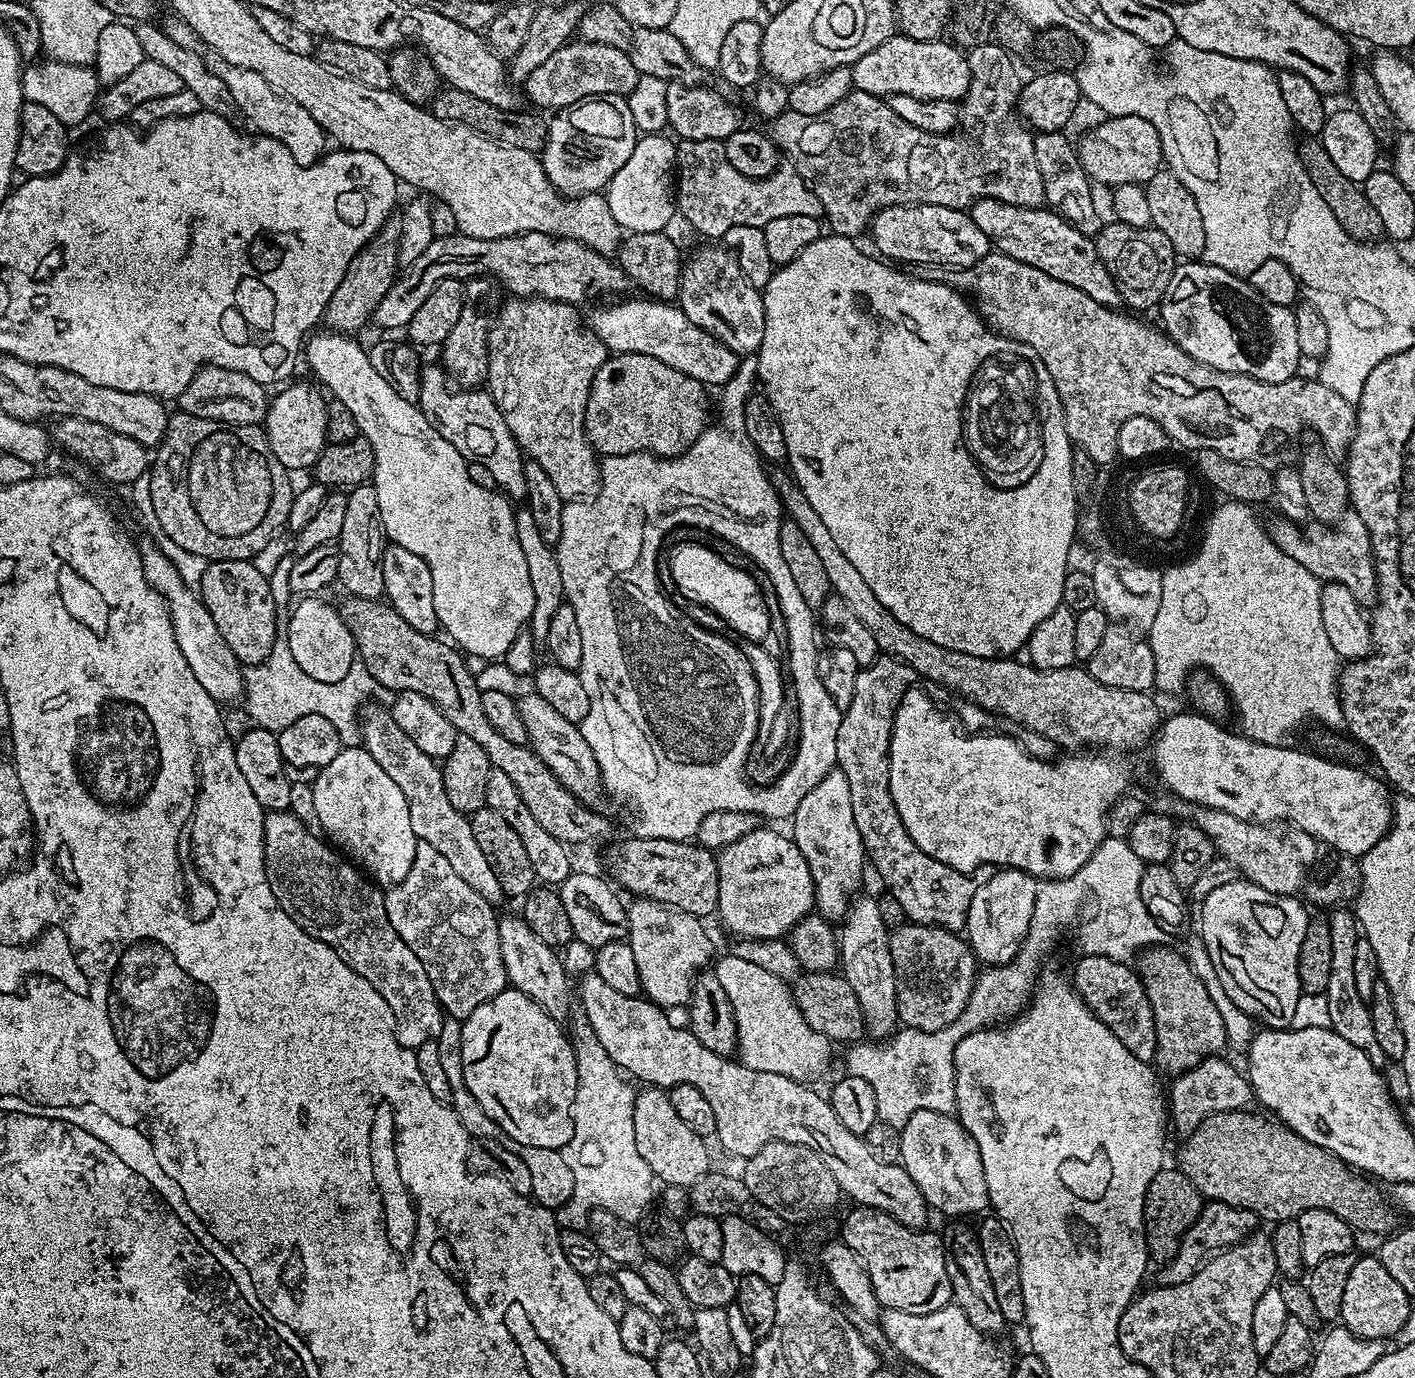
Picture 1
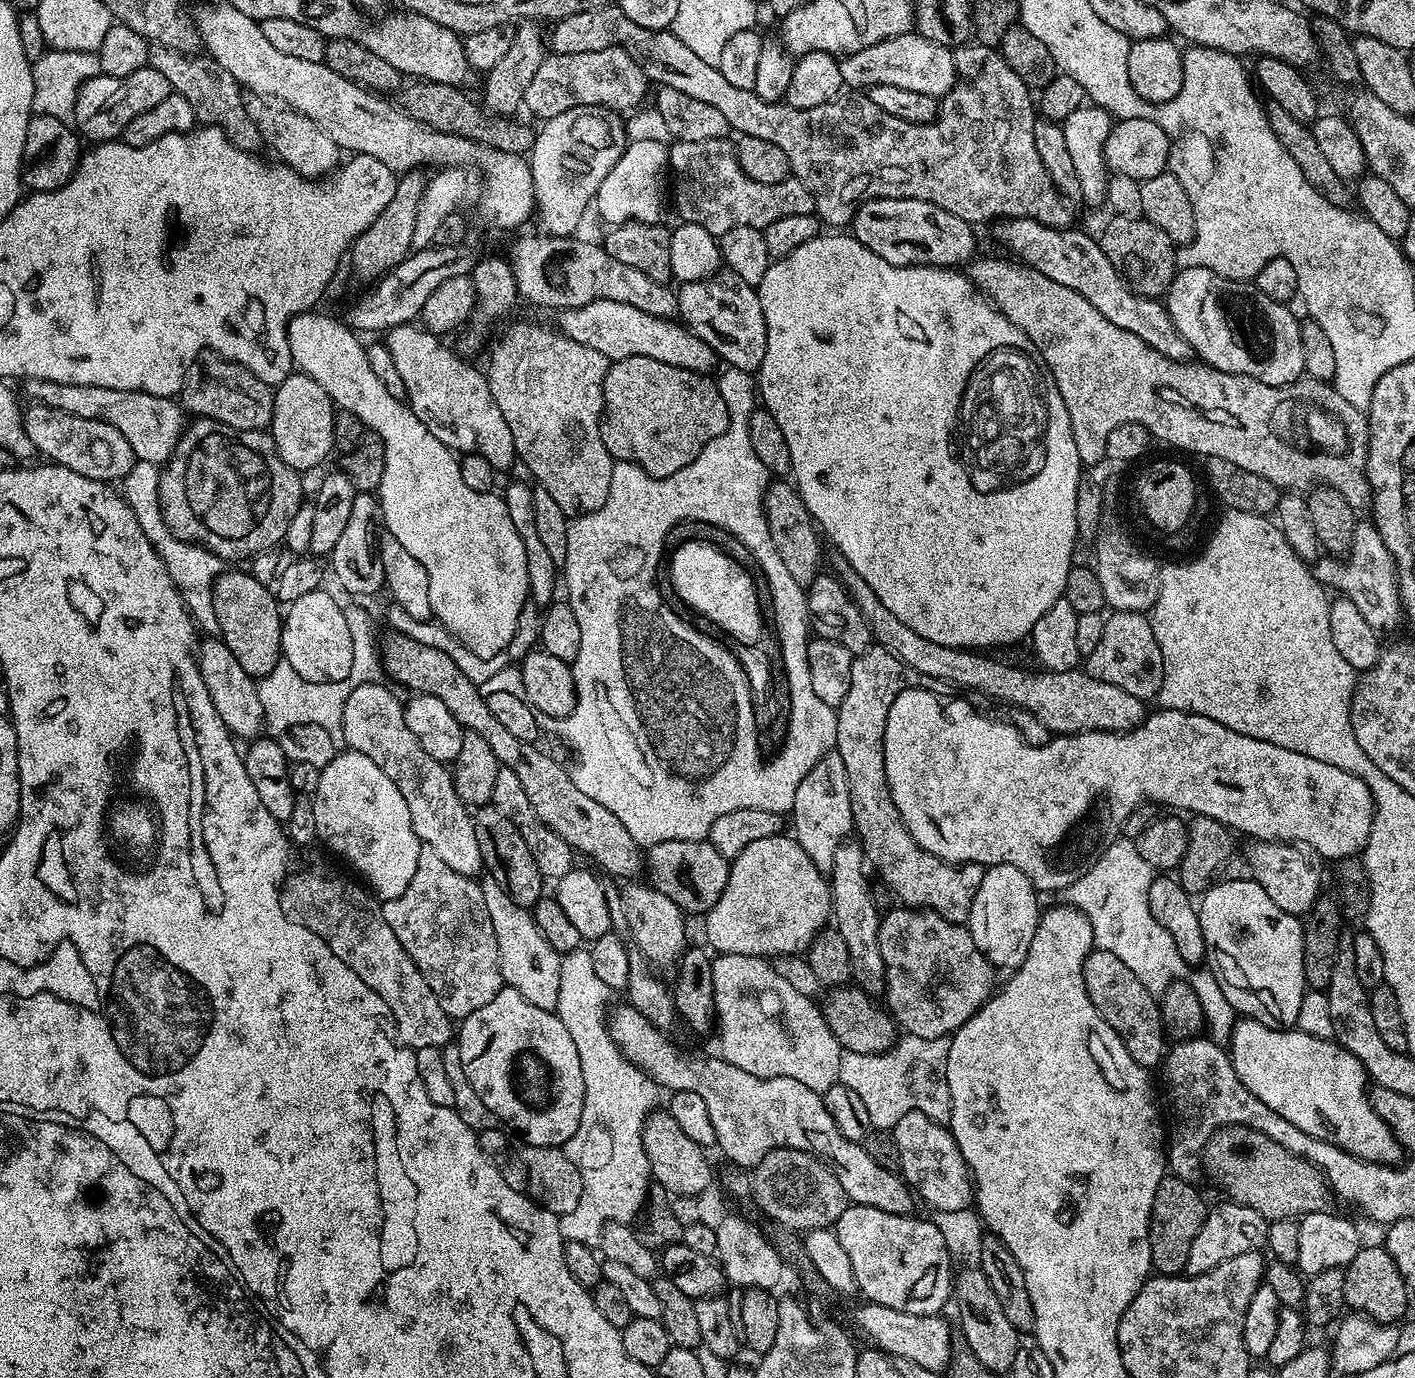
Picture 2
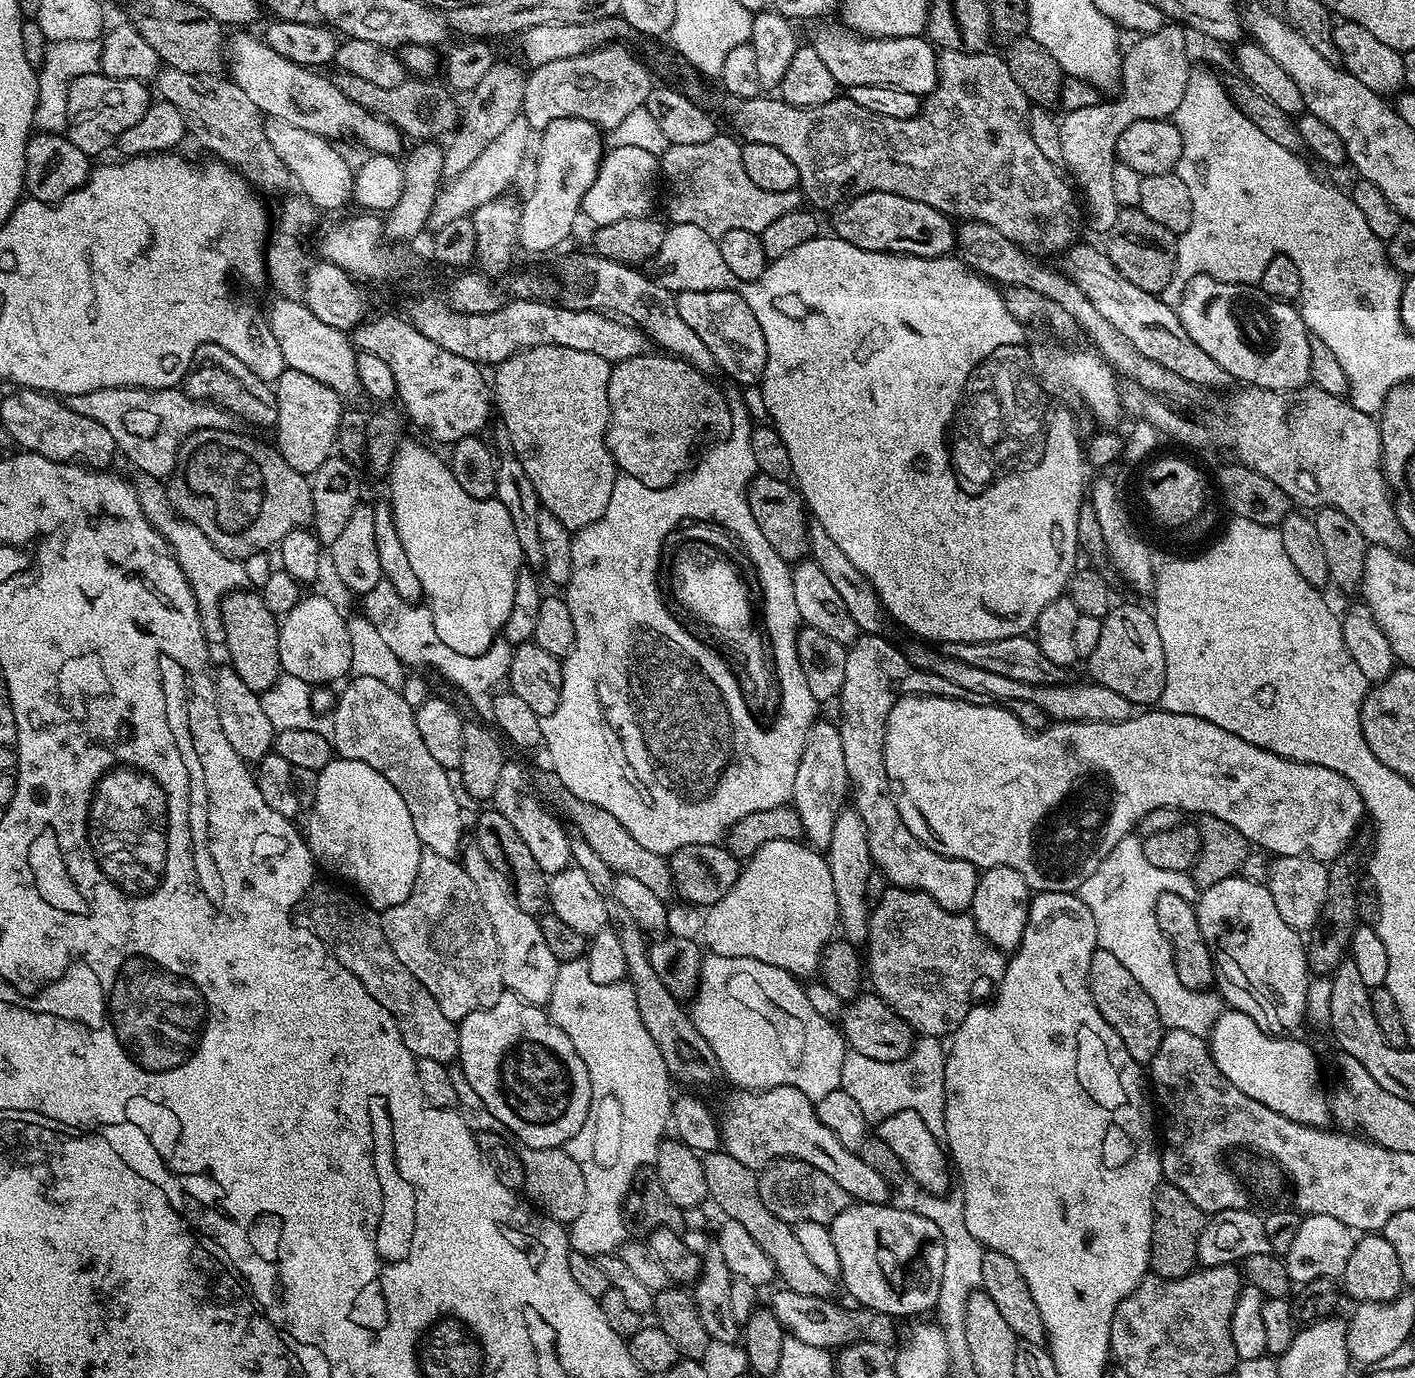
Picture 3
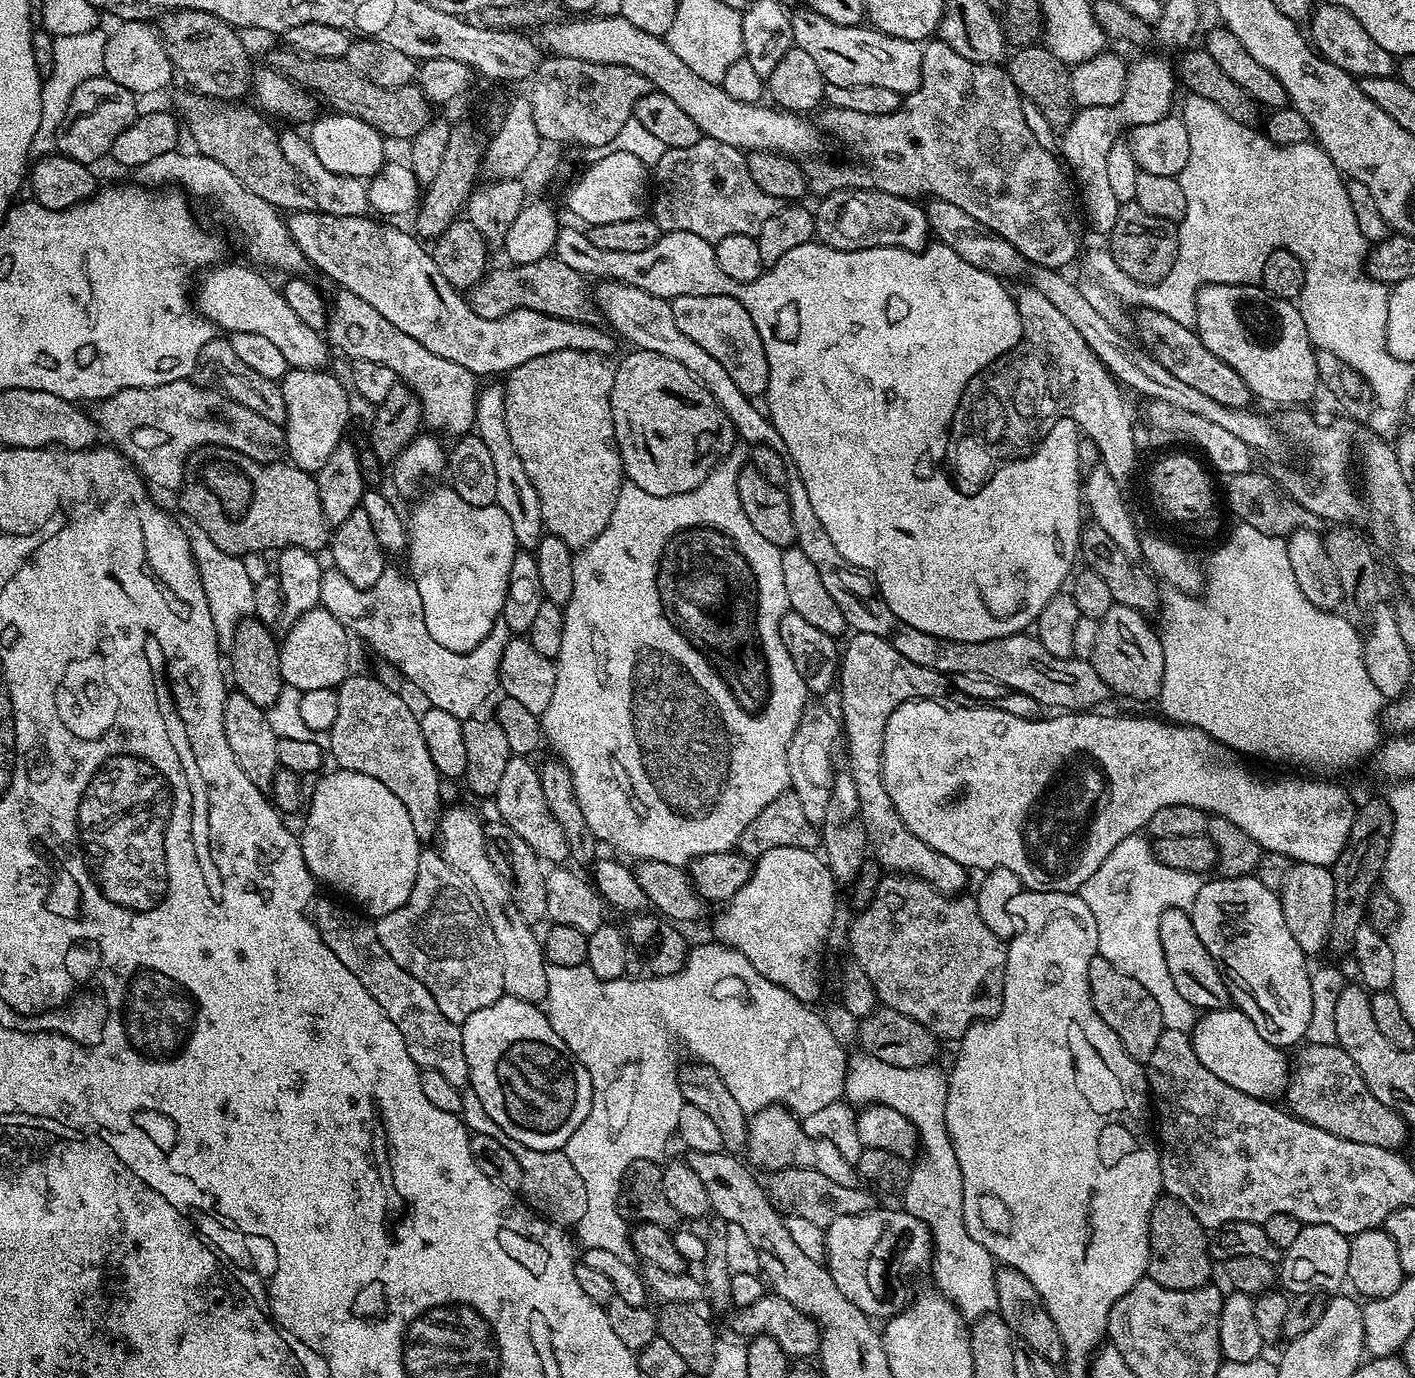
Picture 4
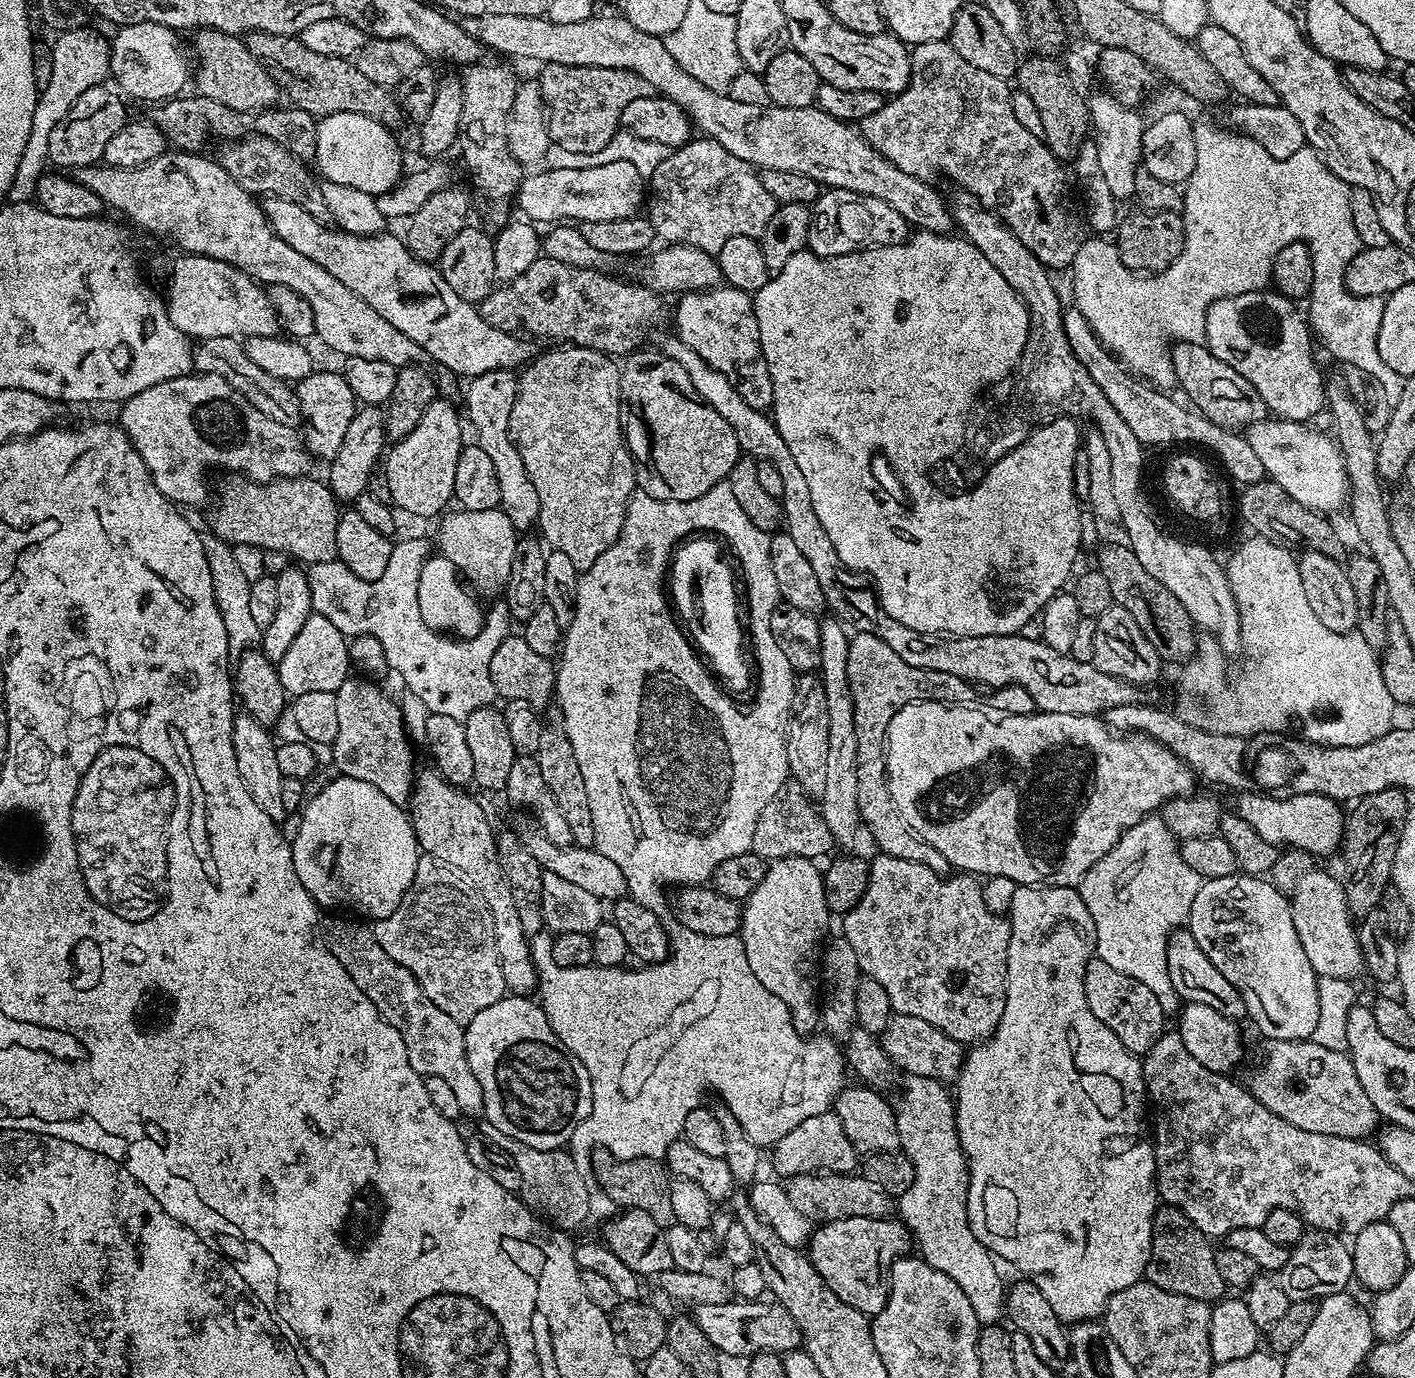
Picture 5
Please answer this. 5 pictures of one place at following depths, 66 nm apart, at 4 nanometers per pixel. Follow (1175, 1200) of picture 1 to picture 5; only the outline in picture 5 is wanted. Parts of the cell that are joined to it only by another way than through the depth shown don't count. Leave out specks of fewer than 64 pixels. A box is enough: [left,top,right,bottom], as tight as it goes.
[1144,1206,1226,1302]

